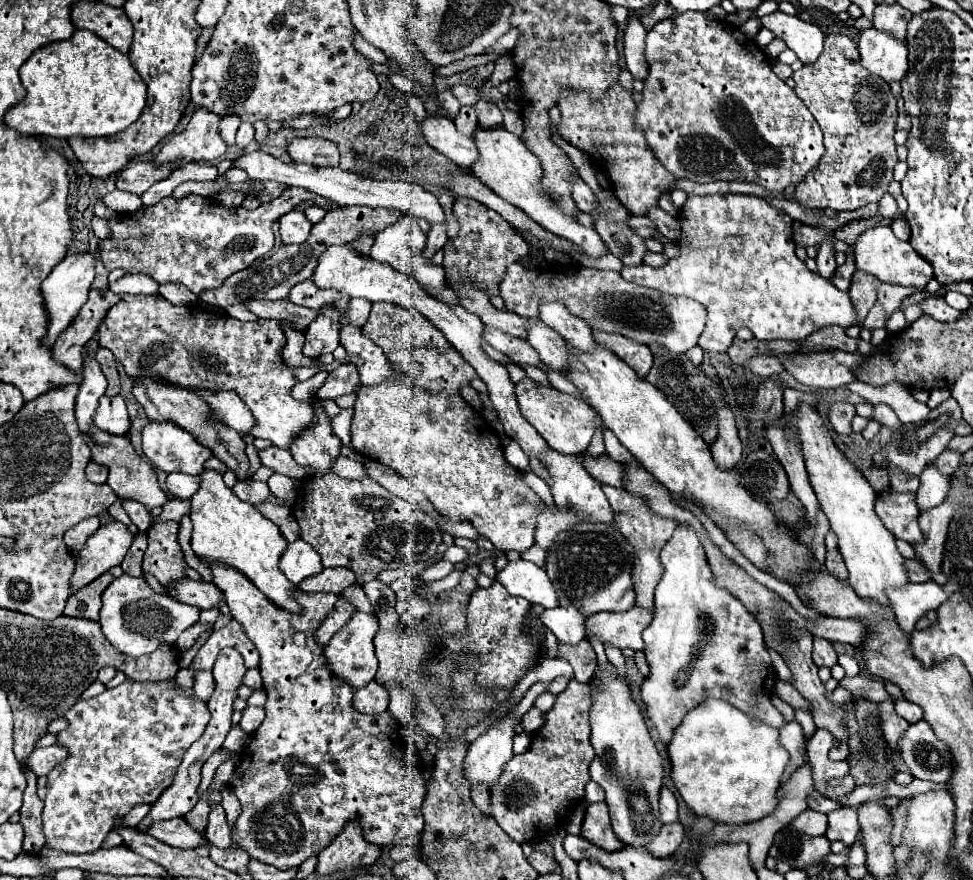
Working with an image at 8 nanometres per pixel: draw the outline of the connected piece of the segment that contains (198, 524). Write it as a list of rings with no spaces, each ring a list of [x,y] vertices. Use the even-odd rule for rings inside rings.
[[[204,470],[200,476],[200,488],[196,496],[192,496],[192,512],[190,518],[194,522],[192,532],[192,550],[196,556],[206,560],[218,560],[232,568],[238,568],[248,576],[274,604],[298,612],[300,604],[288,594],[288,590],[296,588],[278,568],[278,558],[286,548],[286,538],[280,534],[278,526],[264,518],[252,504],[242,502],[232,488],[228,488],[222,480],[222,474],[216,470]]]

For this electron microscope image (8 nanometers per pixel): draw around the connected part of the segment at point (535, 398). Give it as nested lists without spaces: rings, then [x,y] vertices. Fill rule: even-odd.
[[[524,378],[516,384],[516,400],[520,404],[520,412],[524,412],[524,418],[554,450],[562,454],[584,454],[588,444],[592,442],[596,428],[604,430],[600,416],[586,402],[578,400],[572,394],[564,394],[548,384],[534,382],[532,378]]]

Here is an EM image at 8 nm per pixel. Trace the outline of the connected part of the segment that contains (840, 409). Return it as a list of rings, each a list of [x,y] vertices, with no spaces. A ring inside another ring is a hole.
[[[834,402],[830,406],[830,412],[828,412],[828,420],[838,434],[850,434],[852,432],[850,422],[854,416],[856,416],[854,404],[848,404],[848,402]]]

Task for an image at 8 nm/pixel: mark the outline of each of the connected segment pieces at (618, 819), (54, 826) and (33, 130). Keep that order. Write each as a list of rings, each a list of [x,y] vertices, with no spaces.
[[[614,664],[600,666],[598,678],[590,682],[592,686],[592,708],[590,724],[592,736],[590,744],[596,752],[590,764],[590,776],[606,792],[606,804],[610,808],[612,828],[616,836],[628,846],[644,846],[662,824],[658,818],[658,798],[664,778],[664,758],[660,756],[656,742],[648,732],[646,718],[632,698],[630,684],[622,678]]]
[[[126,680],[100,696],[78,700],[66,712],[66,720],[70,722],[70,728],[58,734],[58,742],[70,750],[70,756],[50,772],[48,794],[44,800],[46,806],[42,812],[42,832],[48,848],[68,854],[86,854],[96,852],[102,846],[106,834],[112,830],[112,816],[126,816],[134,804],[154,804],[172,784],[184,752],[202,736],[210,720],[210,710],[194,696],[194,692],[176,688],[174,680]]]
[[[76,30],[74,36],[64,42],[52,42],[48,46],[38,48],[22,64],[19,76],[28,94],[20,104],[8,108],[4,122],[12,130],[28,136],[54,136],[54,138],[112,136],[128,128],[140,116],[146,104],[146,84],[130,64],[128,56],[112,48],[108,42],[104,42],[90,30]]]

